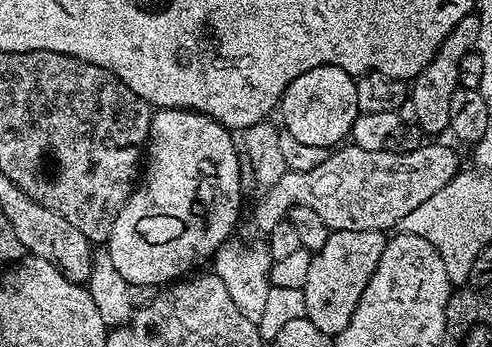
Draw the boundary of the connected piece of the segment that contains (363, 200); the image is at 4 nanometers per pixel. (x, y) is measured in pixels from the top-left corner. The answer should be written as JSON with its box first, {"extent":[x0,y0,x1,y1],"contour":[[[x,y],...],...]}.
{"extent":[253,142,462,234],"contour":[[[351,142],[346,143],[338,147],[326,160],[319,162],[319,166],[314,166],[312,170],[302,172],[287,170],[283,178],[275,182],[275,186],[264,189],[260,193],[261,201],[258,202],[257,209],[253,212],[253,224],[261,231],[261,234],[268,234],[275,226],[279,226],[281,220],[288,217],[291,209],[300,206],[315,210],[315,214],[319,214],[319,218],[323,218],[323,222],[327,222],[327,226],[334,232],[339,230],[385,232],[396,229],[401,220],[407,218],[407,214],[411,214],[411,210],[423,206],[423,202],[431,198],[431,194],[443,190],[443,186],[447,186],[447,182],[451,182],[451,178],[455,178],[462,167],[455,149],[437,143],[441,142],[426,142],[419,150],[411,150],[411,154],[388,150],[383,152],[359,150],[359,146]]]}

